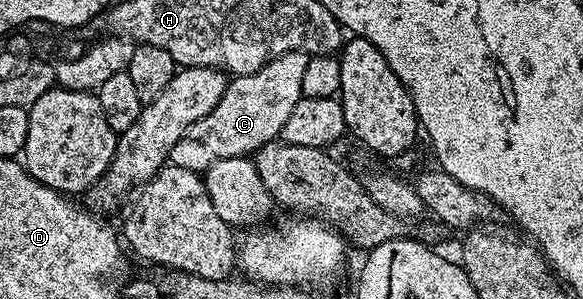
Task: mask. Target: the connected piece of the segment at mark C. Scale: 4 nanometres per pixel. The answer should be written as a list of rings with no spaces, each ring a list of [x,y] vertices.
[[[302,51],[285,53],[256,73],[235,75],[226,85],[216,108],[201,118],[176,142],[169,163],[199,174],[219,160],[253,155],[282,133],[289,113],[302,98],[304,73],[309,55]]]

